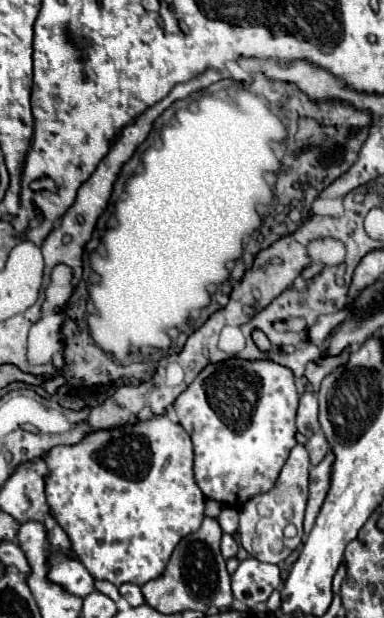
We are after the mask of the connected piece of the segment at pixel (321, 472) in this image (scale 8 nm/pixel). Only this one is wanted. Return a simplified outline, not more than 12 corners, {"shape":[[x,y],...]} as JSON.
{"shape":[[333,453],[311,469],[303,529],[311,531],[331,483]]}

